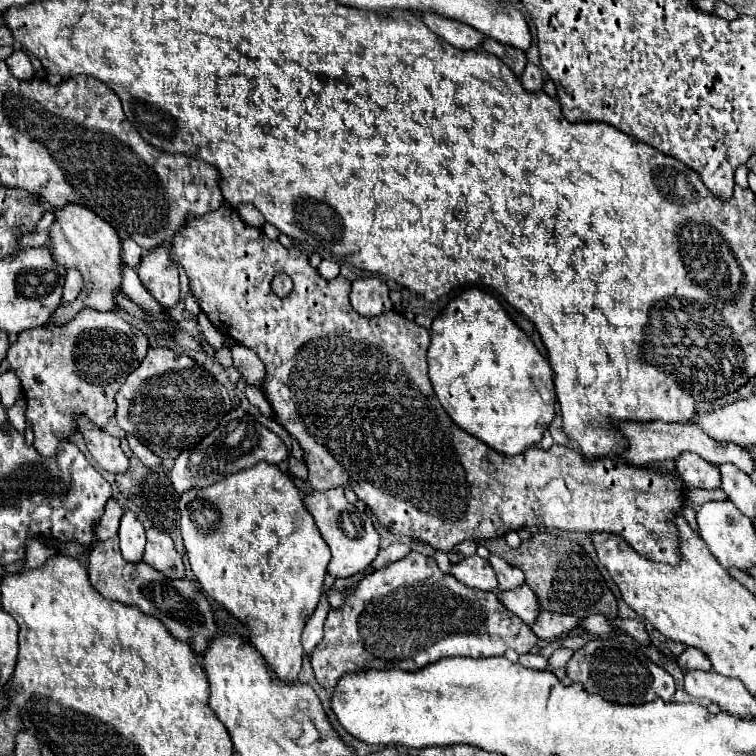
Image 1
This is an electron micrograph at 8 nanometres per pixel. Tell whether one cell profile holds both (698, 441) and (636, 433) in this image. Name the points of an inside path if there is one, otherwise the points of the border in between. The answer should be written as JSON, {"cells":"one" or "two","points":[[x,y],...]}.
{"cells":"one","points":[[666,441]]}

